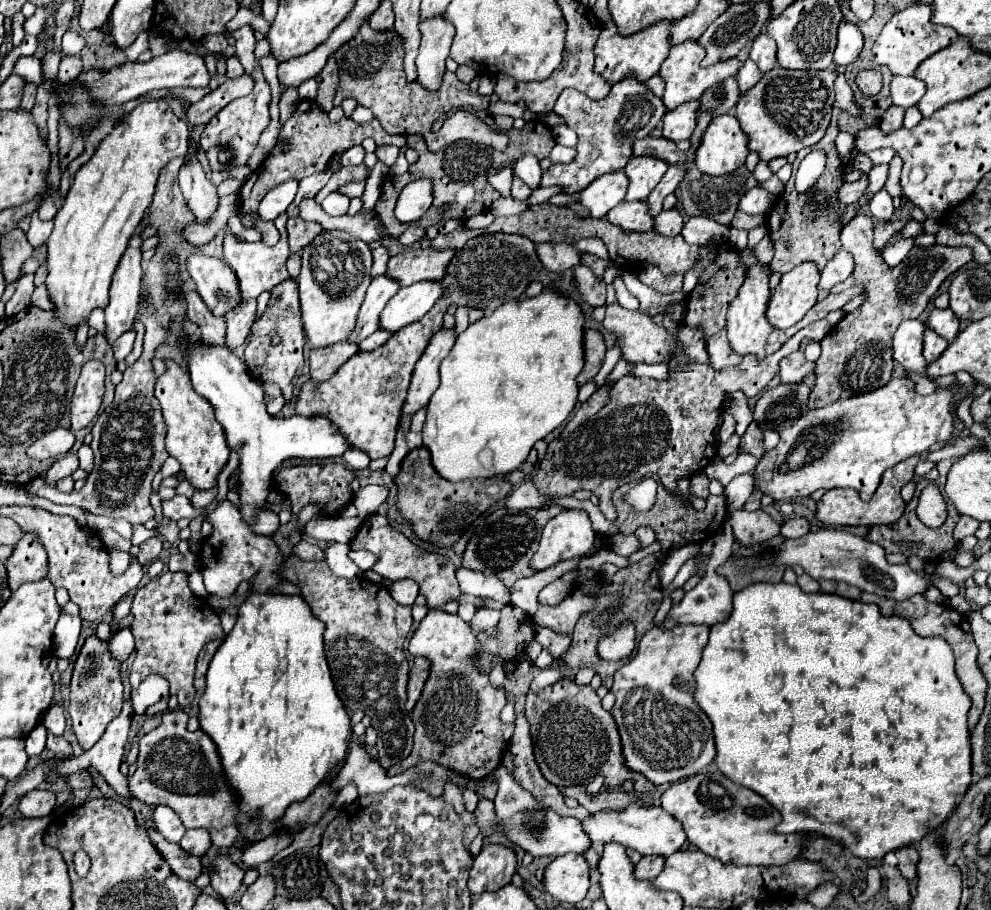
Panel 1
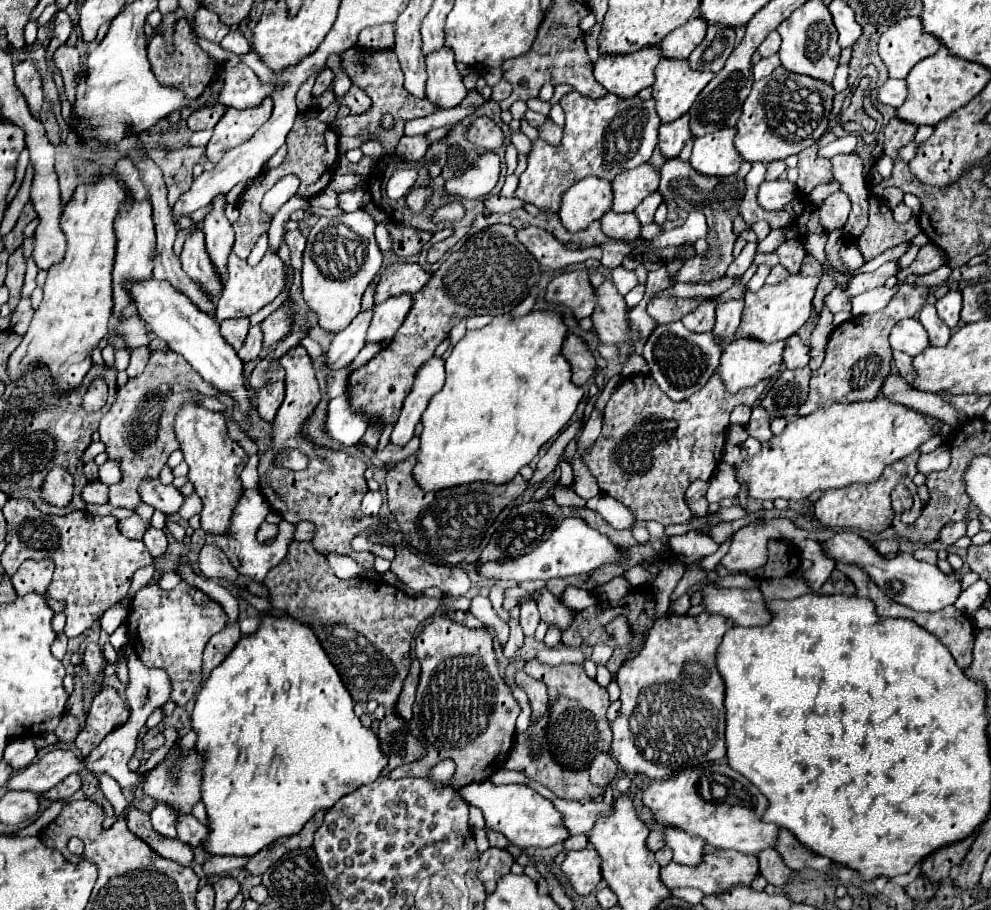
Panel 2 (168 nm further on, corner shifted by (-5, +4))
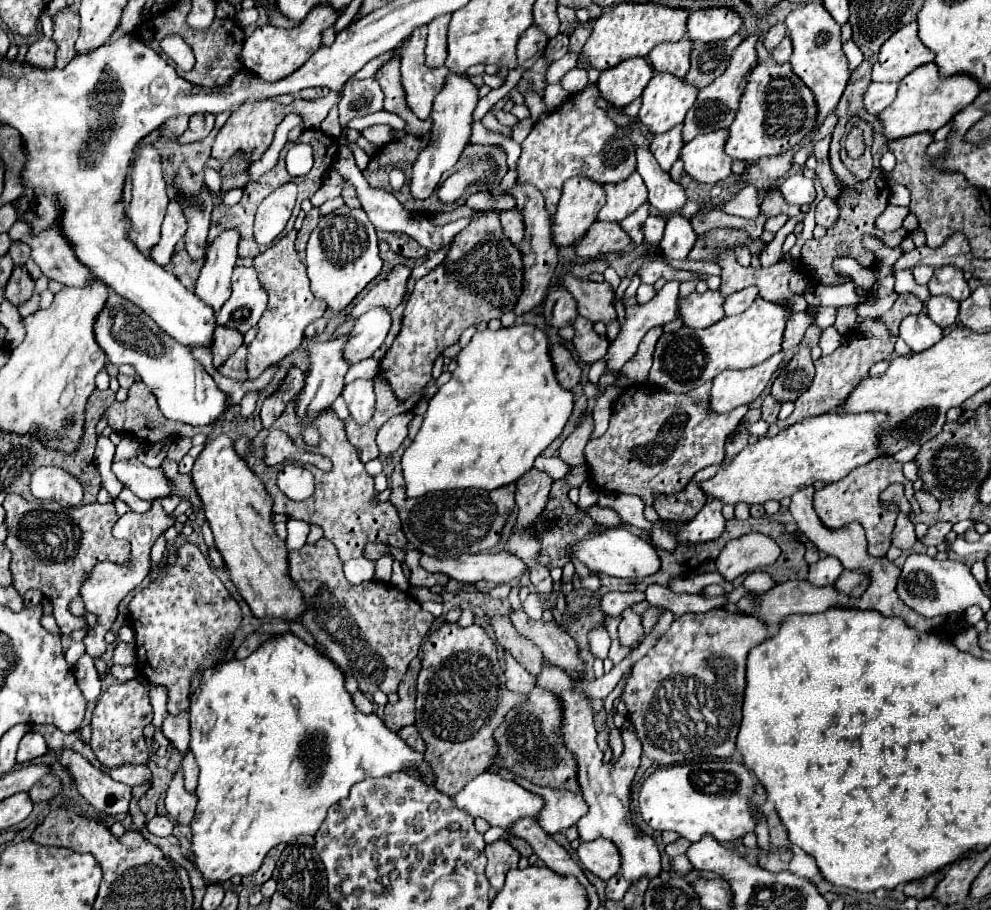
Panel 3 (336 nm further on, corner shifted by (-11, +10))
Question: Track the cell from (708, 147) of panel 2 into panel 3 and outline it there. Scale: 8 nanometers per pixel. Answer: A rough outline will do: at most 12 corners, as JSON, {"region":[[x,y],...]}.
{"region":[[727,130],[681,148],[683,170],[701,184],[731,176]]}

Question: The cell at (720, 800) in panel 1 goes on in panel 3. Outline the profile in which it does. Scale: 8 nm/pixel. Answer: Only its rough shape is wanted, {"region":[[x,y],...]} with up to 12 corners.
{"region":[[739,760],[655,770],[639,792],[653,830],[721,844],[755,830]]}

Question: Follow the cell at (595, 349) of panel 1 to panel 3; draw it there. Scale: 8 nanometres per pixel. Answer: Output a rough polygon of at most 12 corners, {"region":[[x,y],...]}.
{"region":[[563,344],[551,346],[559,384],[571,390],[581,380],[579,362]]}

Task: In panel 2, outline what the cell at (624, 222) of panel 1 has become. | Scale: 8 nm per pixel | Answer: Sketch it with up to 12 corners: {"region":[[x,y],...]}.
{"region":[[635,212],[601,218],[601,230],[611,238],[635,240],[641,222]]}

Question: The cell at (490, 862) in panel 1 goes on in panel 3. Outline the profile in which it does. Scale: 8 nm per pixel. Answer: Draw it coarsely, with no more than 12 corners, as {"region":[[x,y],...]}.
{"region":[[505,840],[487,844],[487,878],[495,892],[521,854]]}

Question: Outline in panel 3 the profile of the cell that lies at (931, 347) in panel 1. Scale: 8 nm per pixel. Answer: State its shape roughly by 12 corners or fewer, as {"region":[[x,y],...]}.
{"region":[[931,296],[929,318],[941,326],[953,326],[959,302],[947,296]]}

